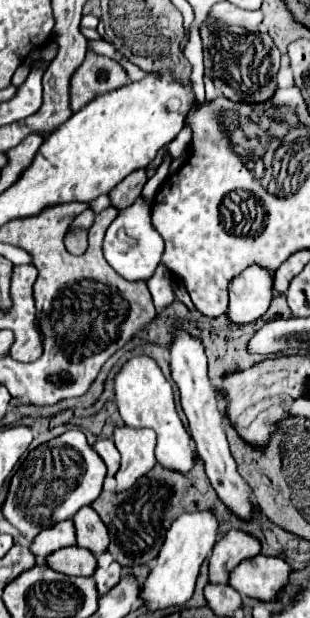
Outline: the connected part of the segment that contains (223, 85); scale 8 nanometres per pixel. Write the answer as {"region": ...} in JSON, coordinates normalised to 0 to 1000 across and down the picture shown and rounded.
{"region":[[[677,28],[639,44],[645,47],[645,60],[652,60],[652,73],[658,73],[658,112],[665,112],[665,125],[690,131],[697,144],[742,163],[768,163],[768,167],[800,167],[800,170],[826,170],[826,167],[852,167],[871,157],[884,157],[890,144],[897,144],[897,108],[903,108],[903,83],[884,73],[871,57],[819,57],[800,53],[781,44],[710,44],[703,34],[677,34]]]}

